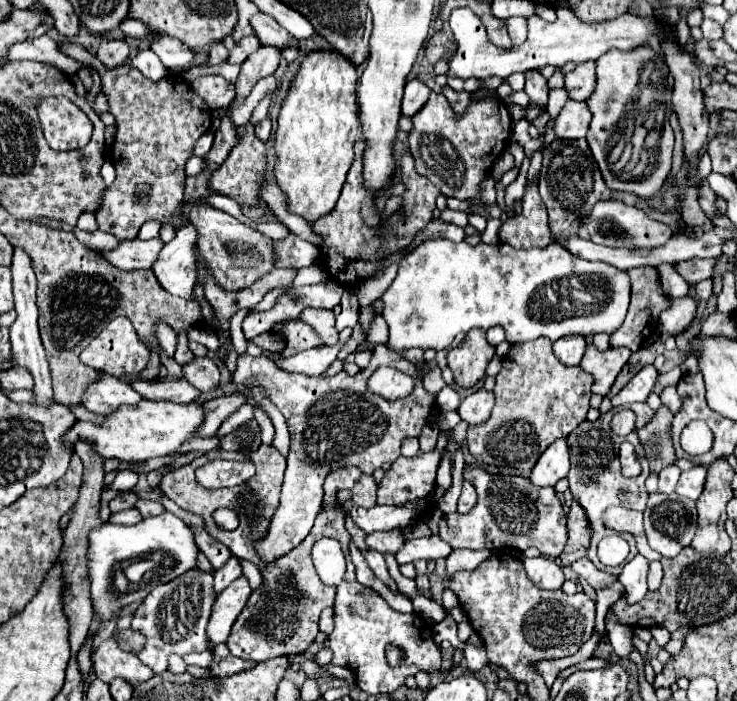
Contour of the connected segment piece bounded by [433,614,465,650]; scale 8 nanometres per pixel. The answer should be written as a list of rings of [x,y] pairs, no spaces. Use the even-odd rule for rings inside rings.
[[[450,614],[439,624],[433,627],[433,639],[436,643],[440,644],[442,641],[447,640],[455,649],[464,649],[464,643],[458,639],[457,636],[457,623],[453,620]]]

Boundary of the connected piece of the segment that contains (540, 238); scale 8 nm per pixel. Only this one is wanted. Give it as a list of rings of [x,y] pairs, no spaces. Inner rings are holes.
[[[527,180],[521,216],[507,218],[499,230],[503,242],[513,248],[543,248],[553,242],[547,222],[547,210],[537,190],[537,180]]]

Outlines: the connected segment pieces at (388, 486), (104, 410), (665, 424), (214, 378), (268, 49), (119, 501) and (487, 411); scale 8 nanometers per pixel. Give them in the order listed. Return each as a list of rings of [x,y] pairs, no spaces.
[[[417,452],[413,458],[397,458],[377,484],[377,504],[401,506],[405,502],[417,502],[433,494],[435,472],[441,462],[441,452]]]
[[[99,374],[93,382],[89,382],[85,394],[81,396],[81,404],[87,410],[103,416],[111,414],[121,404],[137,404],[139,400],[139,392],[135,392],[127,382],[109,374]]]
[[[661,406],[655,418],[637,432],[645,446],[649,466],[655,472],[661,472],[663,466],[669,466],[675,462],[675,452],[671,442],[671,420],[673,420],[671,412],[665,406]]]
[[[195,356],[191,362],[183,364],[183,376],[201,392],[213,392],[219,384],[219,370],[207,356]]]
[[[261,46],[257,52],[253,52],[243,64],[241,74],[236,81],[236,97],[233,104],[239,104],[245,100],[245,96],[251,92],[251,88],[257,84],[257,80],[265,78],[267,74],[273,74],[281,62],[281,52],[273,50],[273,46]]]
[[[123,492],[123,494],[119,494],[115,500],[109,502],[109,508],[111,508],[111,512],[127,510],[127,508],[133,508],[135,500],[139,500],[139,498],[137,498],[133,492]]]
[[[479,388],[477,392],[469,394],[461,406],[459,406],[459,416],[463,422],[467,424],[481,424],[485,422],[489,416],[491,416],[491,410],[493,410],[493,392],[485,390],[485,388]]]

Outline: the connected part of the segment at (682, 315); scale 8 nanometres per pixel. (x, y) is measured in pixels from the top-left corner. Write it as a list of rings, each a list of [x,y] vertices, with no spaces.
[[[691,296],[683,298],[669,298],[671,306],[659,314],[659,326],[661,332],[667,332],[671,336],[677,336],[685,332],[697,314],[697,300]]]

